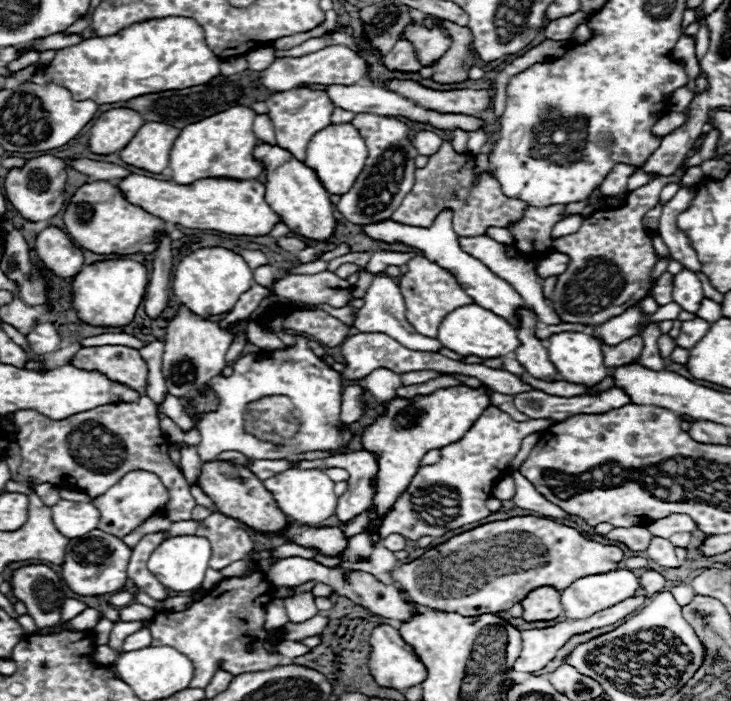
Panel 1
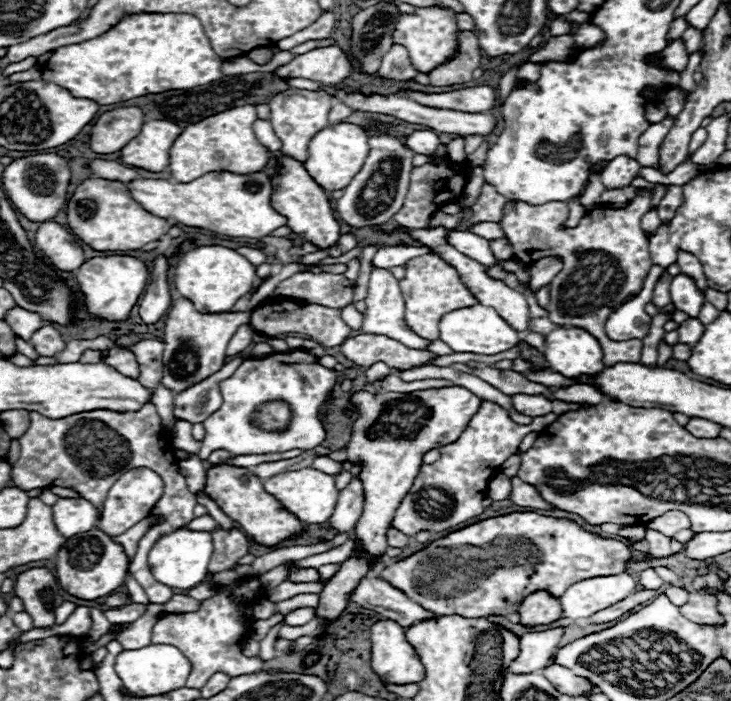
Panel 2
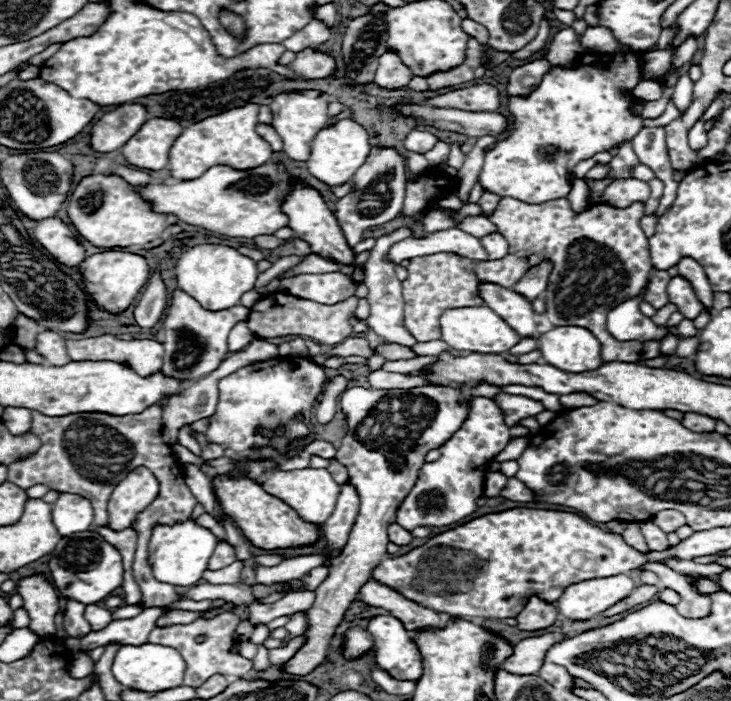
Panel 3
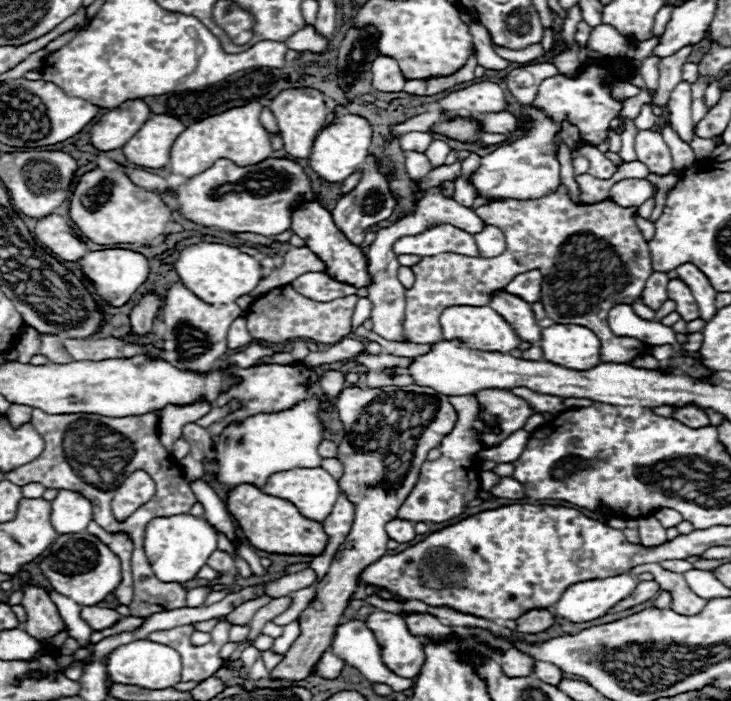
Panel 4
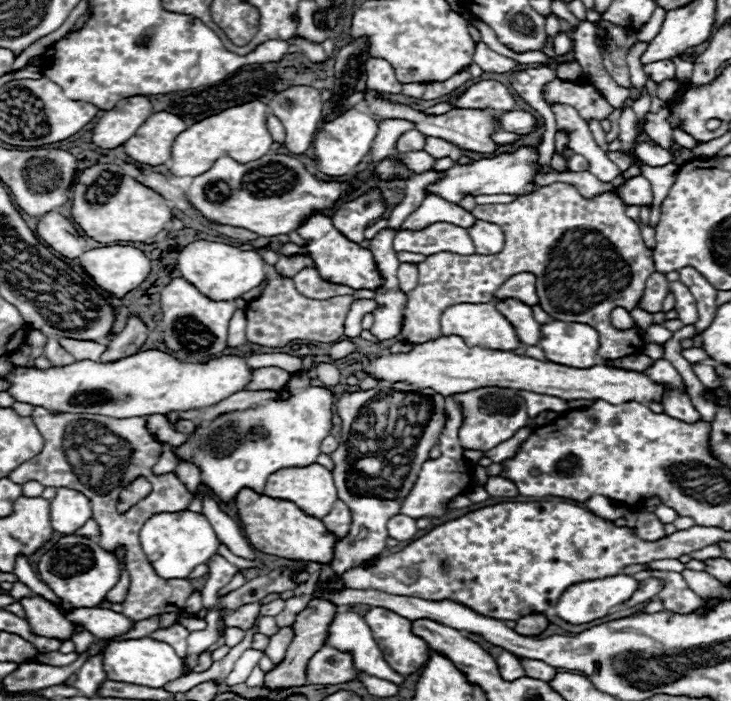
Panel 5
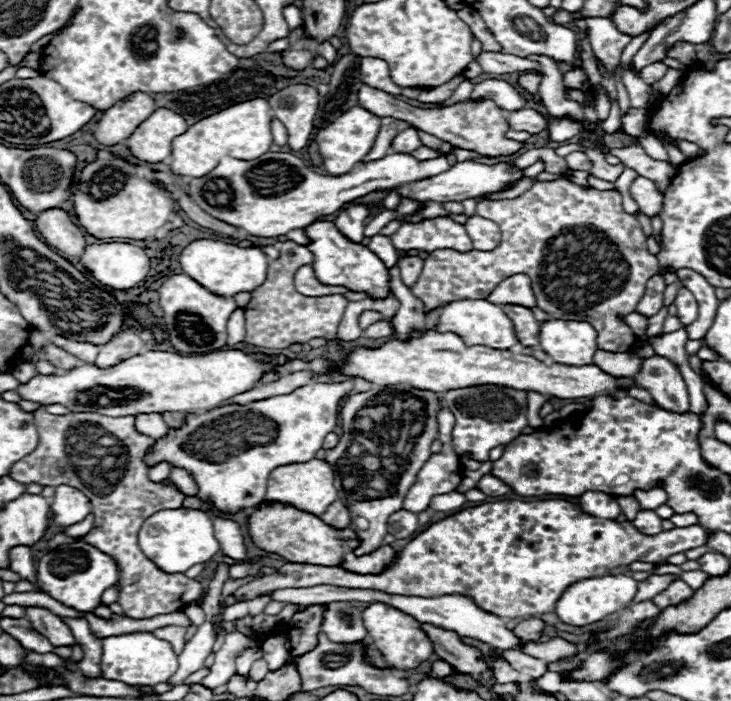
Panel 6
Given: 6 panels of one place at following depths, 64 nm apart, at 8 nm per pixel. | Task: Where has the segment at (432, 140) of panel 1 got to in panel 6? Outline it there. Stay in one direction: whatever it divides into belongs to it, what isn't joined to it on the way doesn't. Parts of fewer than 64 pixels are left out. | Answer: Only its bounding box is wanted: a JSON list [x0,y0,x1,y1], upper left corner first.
[392,128,422,154]

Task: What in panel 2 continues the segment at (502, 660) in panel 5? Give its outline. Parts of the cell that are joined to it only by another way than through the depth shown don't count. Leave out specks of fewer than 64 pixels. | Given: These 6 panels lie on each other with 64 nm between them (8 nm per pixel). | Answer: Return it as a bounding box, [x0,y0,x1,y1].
[506,626,564,674]

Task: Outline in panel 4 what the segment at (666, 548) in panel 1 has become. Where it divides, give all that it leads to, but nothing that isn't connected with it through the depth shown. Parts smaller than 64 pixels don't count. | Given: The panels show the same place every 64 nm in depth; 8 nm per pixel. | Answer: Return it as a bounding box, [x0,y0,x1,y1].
[638,516,666,546]

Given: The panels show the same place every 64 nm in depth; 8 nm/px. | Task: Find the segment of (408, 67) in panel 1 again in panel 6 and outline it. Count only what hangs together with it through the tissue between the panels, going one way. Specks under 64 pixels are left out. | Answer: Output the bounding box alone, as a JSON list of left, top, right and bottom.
[360,58,402,96]

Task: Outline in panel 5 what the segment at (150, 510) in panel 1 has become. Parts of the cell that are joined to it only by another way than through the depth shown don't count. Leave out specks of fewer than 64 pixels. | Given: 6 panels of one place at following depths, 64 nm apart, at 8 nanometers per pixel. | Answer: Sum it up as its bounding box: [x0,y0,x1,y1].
[116,476,152,512]

